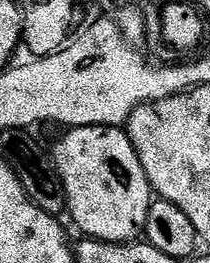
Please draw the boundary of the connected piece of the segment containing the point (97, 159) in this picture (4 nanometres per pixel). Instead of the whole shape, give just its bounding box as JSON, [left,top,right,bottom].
[51,127,151,243]

